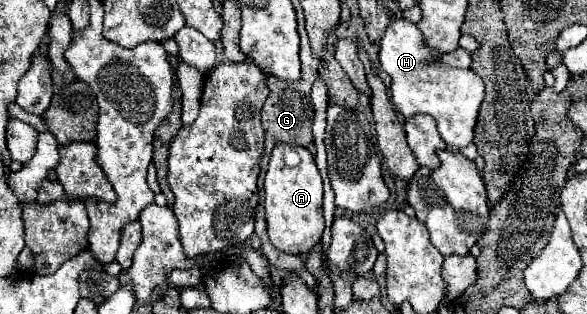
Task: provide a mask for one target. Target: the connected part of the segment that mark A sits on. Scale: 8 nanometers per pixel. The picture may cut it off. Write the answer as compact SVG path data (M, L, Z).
M278 144L272 150L268 172L264 178L266 222L270 242L286 254L310 252L322 238L322 178L310 150L300 146Z

